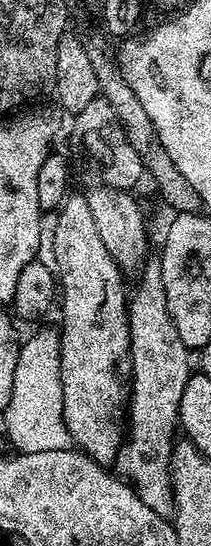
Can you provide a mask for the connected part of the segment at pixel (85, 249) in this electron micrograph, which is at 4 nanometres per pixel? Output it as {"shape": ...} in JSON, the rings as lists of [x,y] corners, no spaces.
{"shape":[[[68,193],[62,199],[61,207],[58,211],[59,219],[57,220],[57,230],[55,238],[55,254],[57,267],[57,286],[61,291],[61,306],[63,302],[63,326],[61,325],[61,333],[59,336],[59,359],[61,360],[61,384],[63,385],[63,419],[65,420],[65,428],[69,432],[72,443],[84,454],[88,454],[94,462],[100,464],[111,464],[115,457],[120,457],[121,447],[125,442],[125,430],[119,427],[119,418],[115,415],[115,406],[124,405],[125,402],[125,382],[119,379],[119,361],[124,361],[125,355],[128,353],[131,344],[131,325],[127,323],[127,303],[129,301],[128,291],[123,291],[124,273],[121,271],[118,263],[110,256],[105,249],[104,241],[100,239],[100,234],[96,231],[96,225],[92,219],[92,213],[89,212],[89,204],[87,203],[86,193],[74,194]]]}

